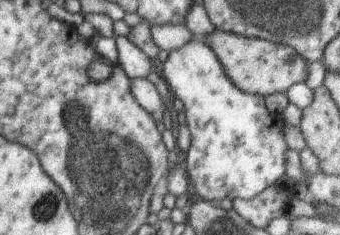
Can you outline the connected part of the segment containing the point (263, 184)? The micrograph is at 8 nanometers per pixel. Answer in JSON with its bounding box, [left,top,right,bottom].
[161,35,289,205]

